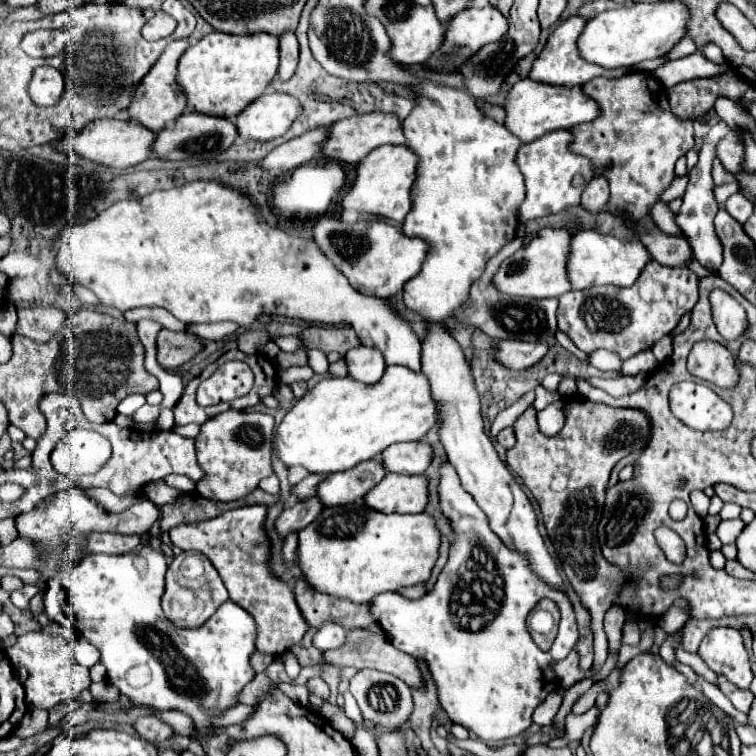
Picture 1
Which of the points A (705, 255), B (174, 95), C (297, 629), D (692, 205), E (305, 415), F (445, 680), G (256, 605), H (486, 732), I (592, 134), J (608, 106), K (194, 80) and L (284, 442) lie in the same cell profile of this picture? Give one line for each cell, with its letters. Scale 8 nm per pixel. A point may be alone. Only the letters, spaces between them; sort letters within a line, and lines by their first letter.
A D
B
C G
E L
F H
I J
K

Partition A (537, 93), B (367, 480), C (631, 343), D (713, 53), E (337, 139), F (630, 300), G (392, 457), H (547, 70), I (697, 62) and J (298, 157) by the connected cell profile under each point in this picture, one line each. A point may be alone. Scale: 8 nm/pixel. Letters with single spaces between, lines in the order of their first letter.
A
B
C F
D
E
G
H
I
J

